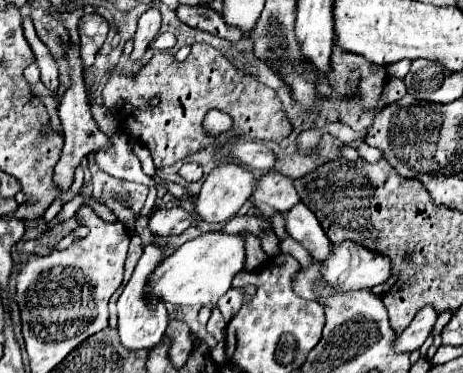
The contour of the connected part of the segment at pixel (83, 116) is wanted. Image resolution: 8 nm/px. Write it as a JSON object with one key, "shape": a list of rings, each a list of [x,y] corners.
{"shape":[[[69,44],[67,46],[67,60],[69,60],[69,66],[71,66],[71,88],[65,92],[65,96],[61,98],[61,104],[59,104],[59,118],[61,118],[61,126],[63,126],[63,134],[65,134],[65,148],[63,148],[63,156],[61,160],[57,162],[55,166],[55,184],[67,192],[69,186],[73,184],[73,174],[75,174],[75,168],[79,166],[81,158],[85,158],[89,152],[95,150],[95,146],[107,146],[109,142],[109,136],[105,136],[97,122],[93,120],[91,112],[89,112],[89,104],[87,104],[87,98],[85,98],[85,82],[83,82],[83,66],[81,66],[81,58],[79,58],[79,46],[73,46]]]}

